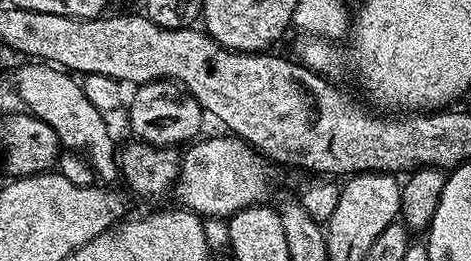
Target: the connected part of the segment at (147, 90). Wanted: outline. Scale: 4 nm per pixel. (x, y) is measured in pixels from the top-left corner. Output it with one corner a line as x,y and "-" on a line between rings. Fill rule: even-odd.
154,80
148,84
138,85
132,92
135,93
129,96
129,104
131,100
131,132
135,135
132,137
136,141
144,144
154,144
157,148
169,148
180,146
179,144
183,143
183,145
186,145
200,135
198,132
202,130
203,120
205,121
203,107
195,101
183,85
177,84
173,80

